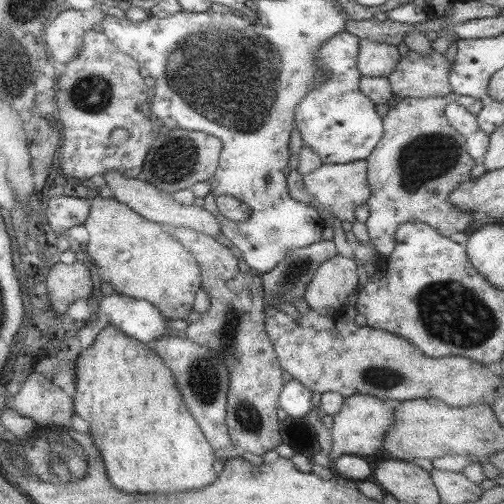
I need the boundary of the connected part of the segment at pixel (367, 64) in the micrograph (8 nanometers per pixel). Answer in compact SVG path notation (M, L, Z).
M360 39L357 67L362 76L388 76L401 60L398 47L388 43L378 43Z

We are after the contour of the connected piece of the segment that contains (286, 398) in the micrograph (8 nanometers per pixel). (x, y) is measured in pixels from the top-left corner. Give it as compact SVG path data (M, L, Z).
M295 378L284 382L279 396L279 407L292 418L307 416L314 406L312 404L312 391Z

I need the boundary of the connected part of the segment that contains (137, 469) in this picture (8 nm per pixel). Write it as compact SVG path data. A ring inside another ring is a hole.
M108 325L104 327L96 336L96 340L88 347L83 349L76 362L77 389L72 395L74 401L75 413L88 422L89 434L94 439L95 445L99 448L103 456L102 462L106 460L106 472L110 482L119 490L127 493L171 493L180 490L191 491L192 489L201 489L204 486L212 484L216 480L216 471L214 471L214 461L217 459L214 455L212 446L207 441L200 425L194 420L191 412L188 412L182 393L177 385L174 373L166 366L163 358L151 349L147 343L140 342L135 338L130 338L123 333L117 326Z

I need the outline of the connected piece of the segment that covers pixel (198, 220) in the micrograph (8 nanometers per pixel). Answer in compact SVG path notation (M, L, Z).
M109 170L104 175L107 185L114 193L114 199L126 206L129 206L134 212L140 214L152 222L160 222L160 224L172 224L176 228L190 228L208 236L218 236L221 234L221 222L209 213L204 207L197 206L195 203L183 205L173 200L171 193L164 192L156 188L153 184L148 184L140 178L126 178L117 170Z

